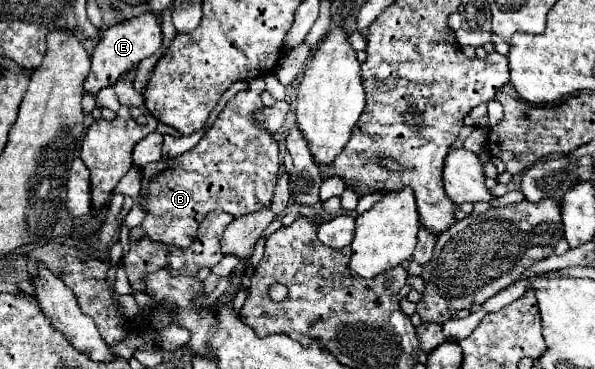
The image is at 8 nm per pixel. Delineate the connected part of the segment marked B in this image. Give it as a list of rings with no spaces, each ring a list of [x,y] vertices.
[[[263,78],[251,80],[247,90],[237,92],[227,102],[215,124],[193,150],[175,158],[161,158],[143,168],[139,202],[145,206],[147,216],[141,226],[151,240],[183,248],[191,244],[199,220],[211,210],[239,218],[273,204],[273,190],[279,178],[279,148],[271,134],[251,118],[255,110],[263,108],[263,90]]]

